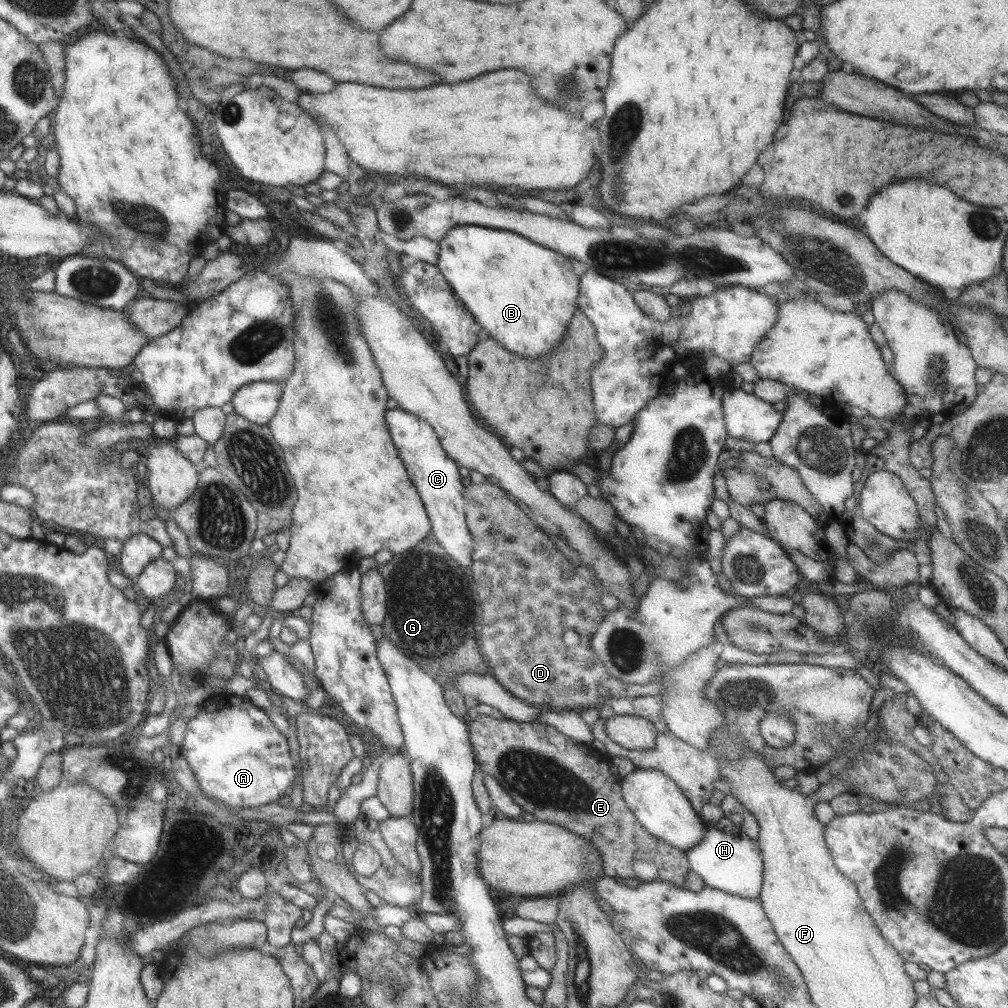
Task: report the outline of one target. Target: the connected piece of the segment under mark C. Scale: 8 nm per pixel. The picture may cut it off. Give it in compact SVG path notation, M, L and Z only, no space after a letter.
M398 409L385 411L385 423L391 442L398 452L398 458L401 460L406 470L407 476L417 494L423 503L427 518L429 519L431 531L430 536L441 544L441 548L463 568L473 566L471 560L471 547L474 541L471 540L471 534L468 532L465 520L464 496L465 487L461 485L458 465L442 450L439 439L431 426L425 420L419 419Z

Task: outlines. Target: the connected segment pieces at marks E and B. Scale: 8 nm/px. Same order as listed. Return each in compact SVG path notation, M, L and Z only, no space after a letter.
M477 715L467 724L468 737L474 752L478 769L491 775L503 788L513 803L523 809L523 813L533 815L541 822L553 823L590 841L599 851L604 877L615 879L636 879L638 882L662 881L684 888L688 873L686 853L679 848L659 840L649 834L635 815L627 808L622 798L620 783L623 778L613 777L609 772L610 757L594 749L590 744L577 742L548 724L537 720L517 721L494 716Z
M475 225L453 227L439 240L436 267L445 277L451 290L473 315L475 322L501 347L519 357L539 357L557 347L569 327L577 307L579 277L573 272L571 260L559 252L535 244L523 236Z

